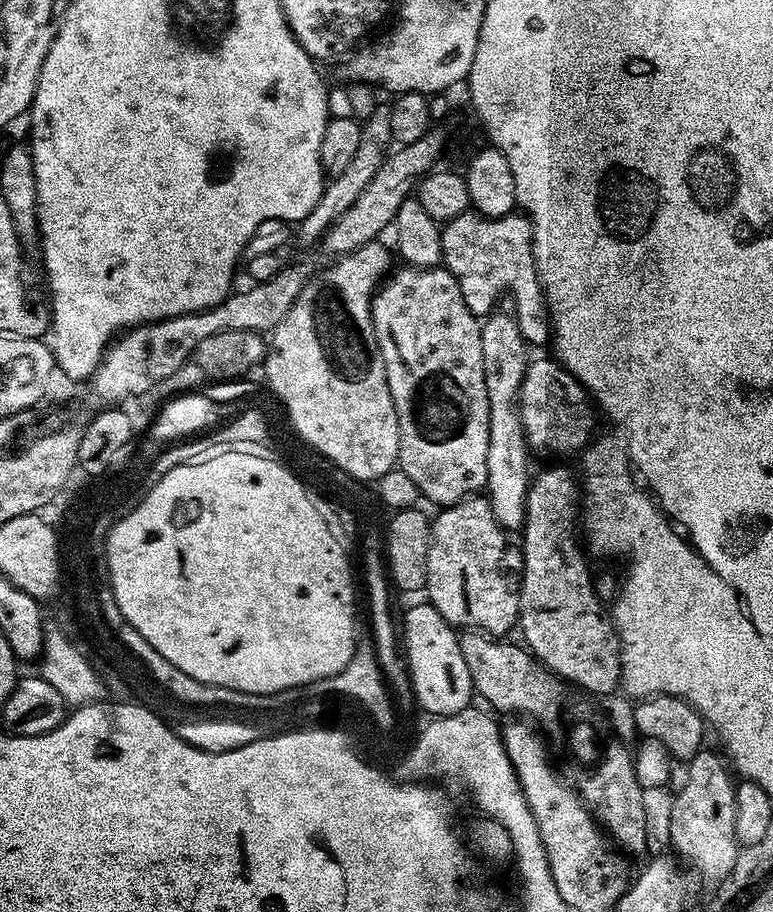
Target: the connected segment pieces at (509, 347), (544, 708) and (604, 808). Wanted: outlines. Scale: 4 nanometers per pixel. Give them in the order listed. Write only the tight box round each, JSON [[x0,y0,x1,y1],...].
[[480,311,530,530],[459,630,565,729],[568,720,648,857]]

